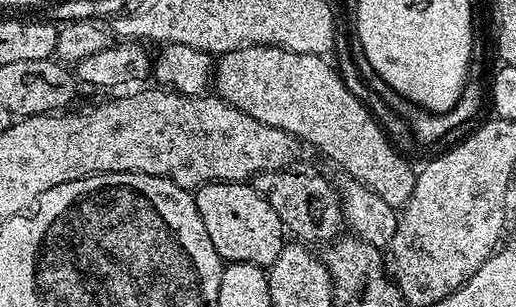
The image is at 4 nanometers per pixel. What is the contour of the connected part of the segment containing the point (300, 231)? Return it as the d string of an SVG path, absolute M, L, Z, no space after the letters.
M293 168L259 172L251 180L252 188L275 208L275 216L294 239L305 244L328 244L342 233L342 195L321 174L296 174Z

